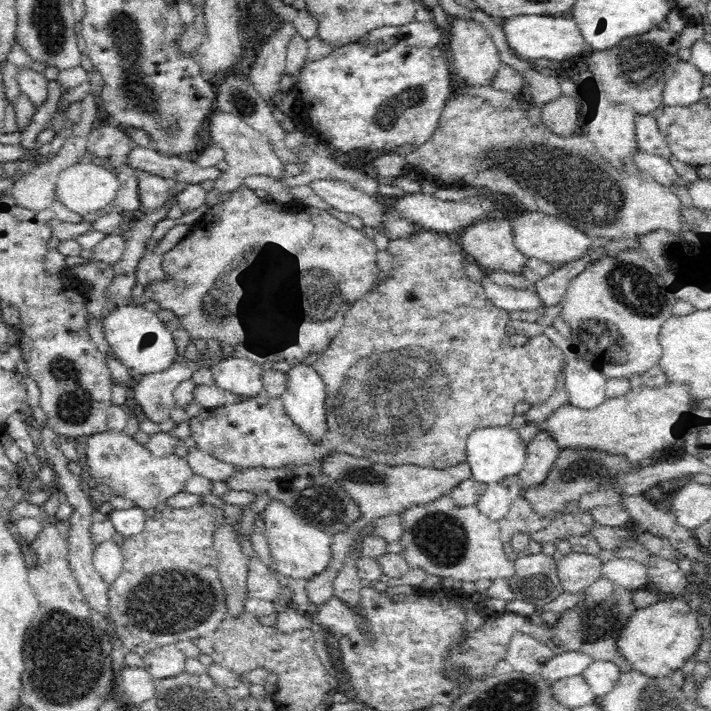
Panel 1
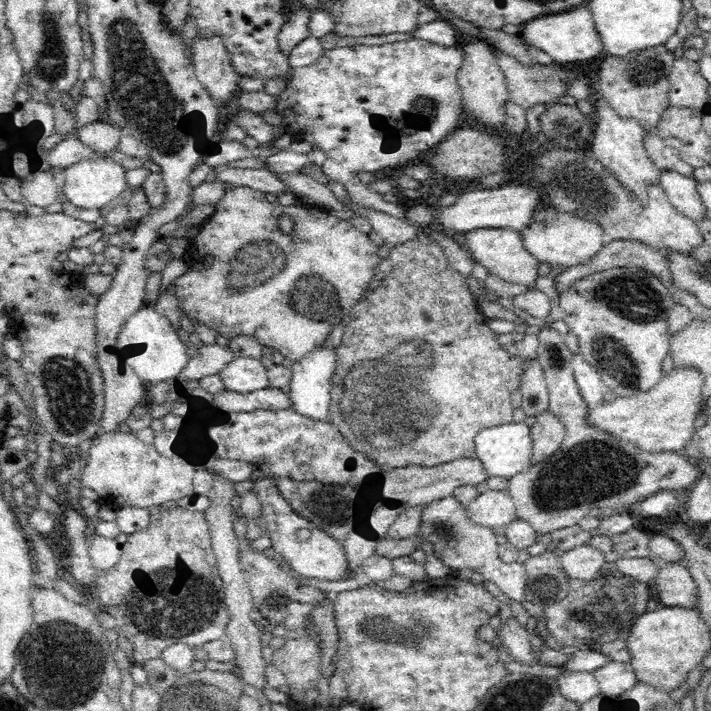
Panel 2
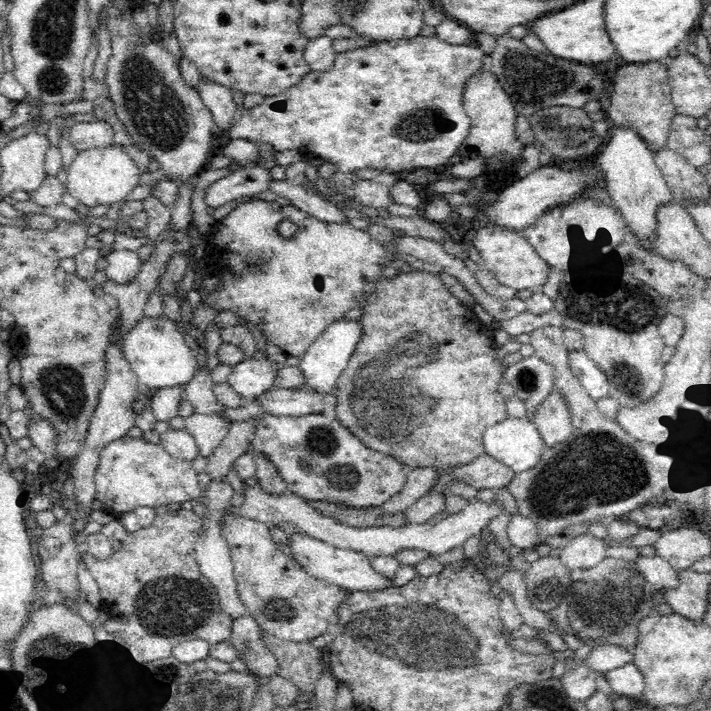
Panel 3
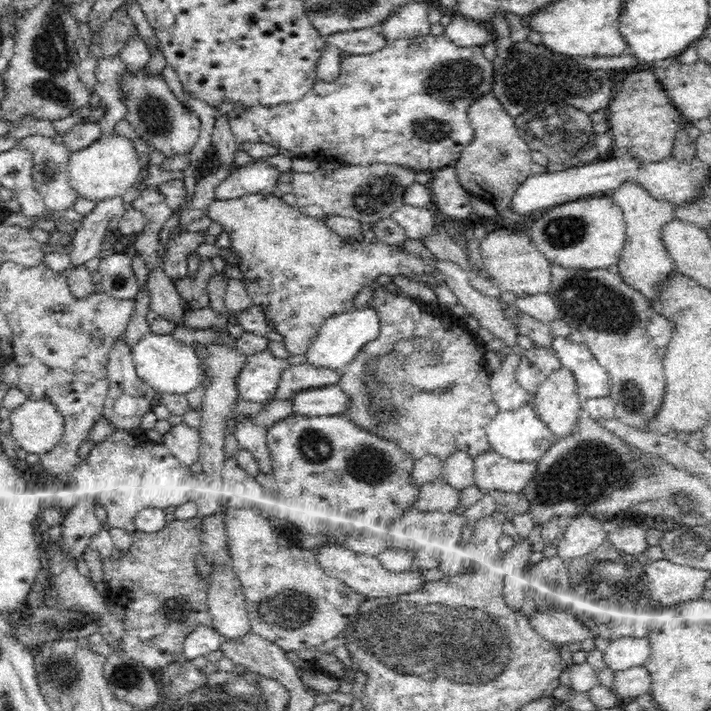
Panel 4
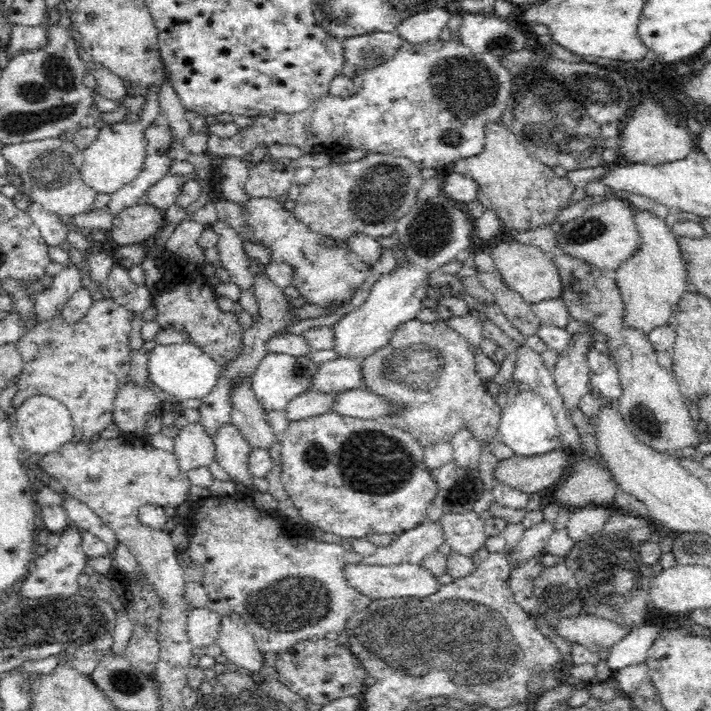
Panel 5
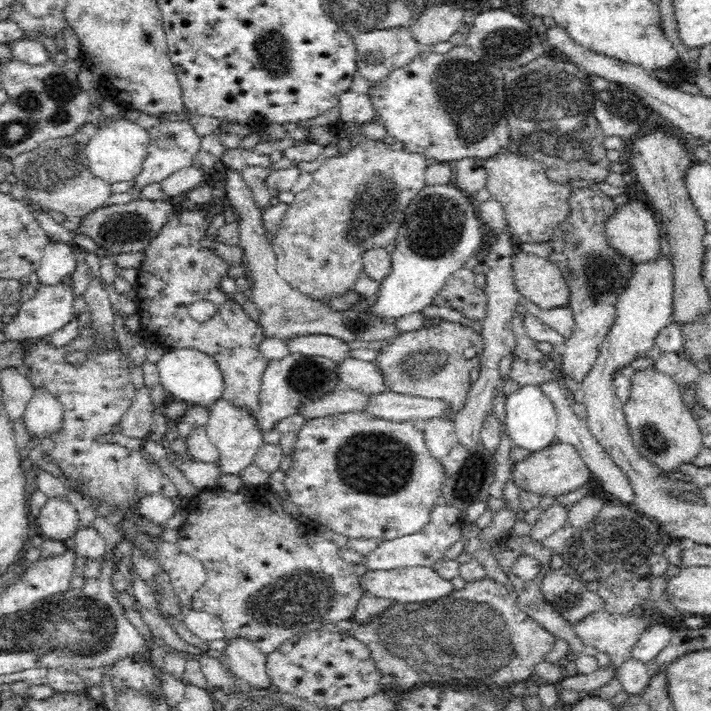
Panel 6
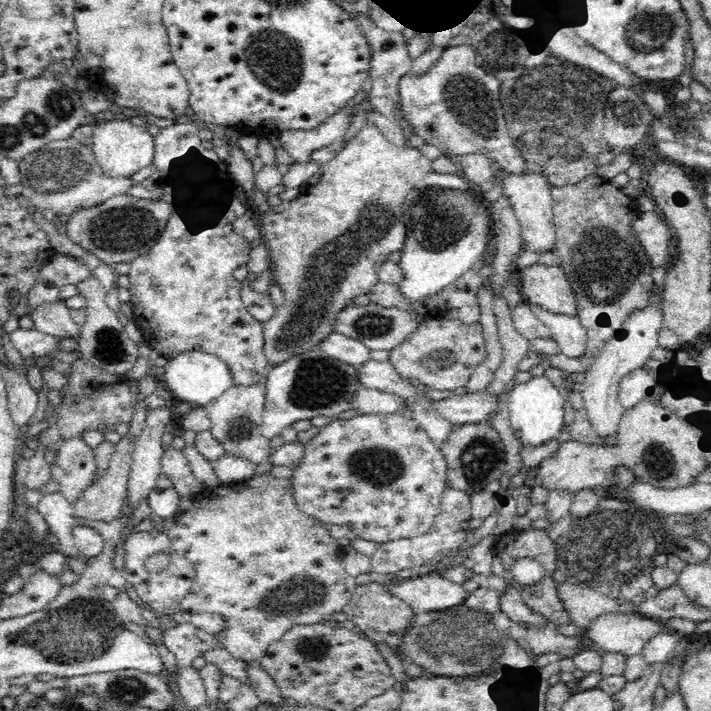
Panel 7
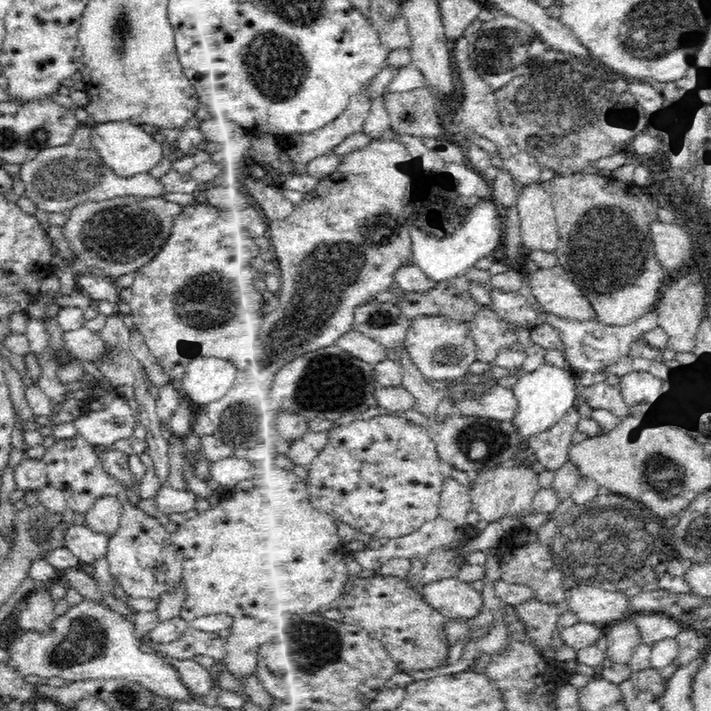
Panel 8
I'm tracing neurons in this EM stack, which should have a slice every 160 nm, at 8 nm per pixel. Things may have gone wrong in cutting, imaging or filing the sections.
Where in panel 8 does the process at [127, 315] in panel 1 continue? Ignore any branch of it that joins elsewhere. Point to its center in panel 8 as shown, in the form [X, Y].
[206, 381]

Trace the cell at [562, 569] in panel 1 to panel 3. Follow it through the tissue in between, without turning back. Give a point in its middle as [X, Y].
[583, 552]

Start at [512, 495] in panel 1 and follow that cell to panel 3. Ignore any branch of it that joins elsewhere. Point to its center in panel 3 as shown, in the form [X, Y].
[291, 512]

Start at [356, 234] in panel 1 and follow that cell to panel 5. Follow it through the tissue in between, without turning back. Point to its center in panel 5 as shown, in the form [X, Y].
[327, 274]

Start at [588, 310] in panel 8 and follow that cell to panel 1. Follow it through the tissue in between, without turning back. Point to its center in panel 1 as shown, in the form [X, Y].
[490, 243]

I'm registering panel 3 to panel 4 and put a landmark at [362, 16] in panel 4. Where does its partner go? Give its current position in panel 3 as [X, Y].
[366, 17]

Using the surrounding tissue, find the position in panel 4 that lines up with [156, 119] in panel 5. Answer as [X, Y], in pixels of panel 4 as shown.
[152, 118]

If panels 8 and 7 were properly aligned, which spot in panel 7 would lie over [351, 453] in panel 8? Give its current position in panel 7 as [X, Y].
[351, 457]

